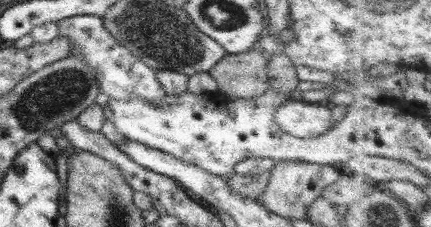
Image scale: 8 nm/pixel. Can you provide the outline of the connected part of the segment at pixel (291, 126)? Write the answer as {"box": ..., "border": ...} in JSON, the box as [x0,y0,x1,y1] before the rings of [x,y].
{"box":[274,98,338,138],"border":[[[295,98],[286,101],[274,112],[277,129],[295,138],[317,138],[330,130],[337,121],[338,109],[326,110],[324,106],[302,103]]]}

